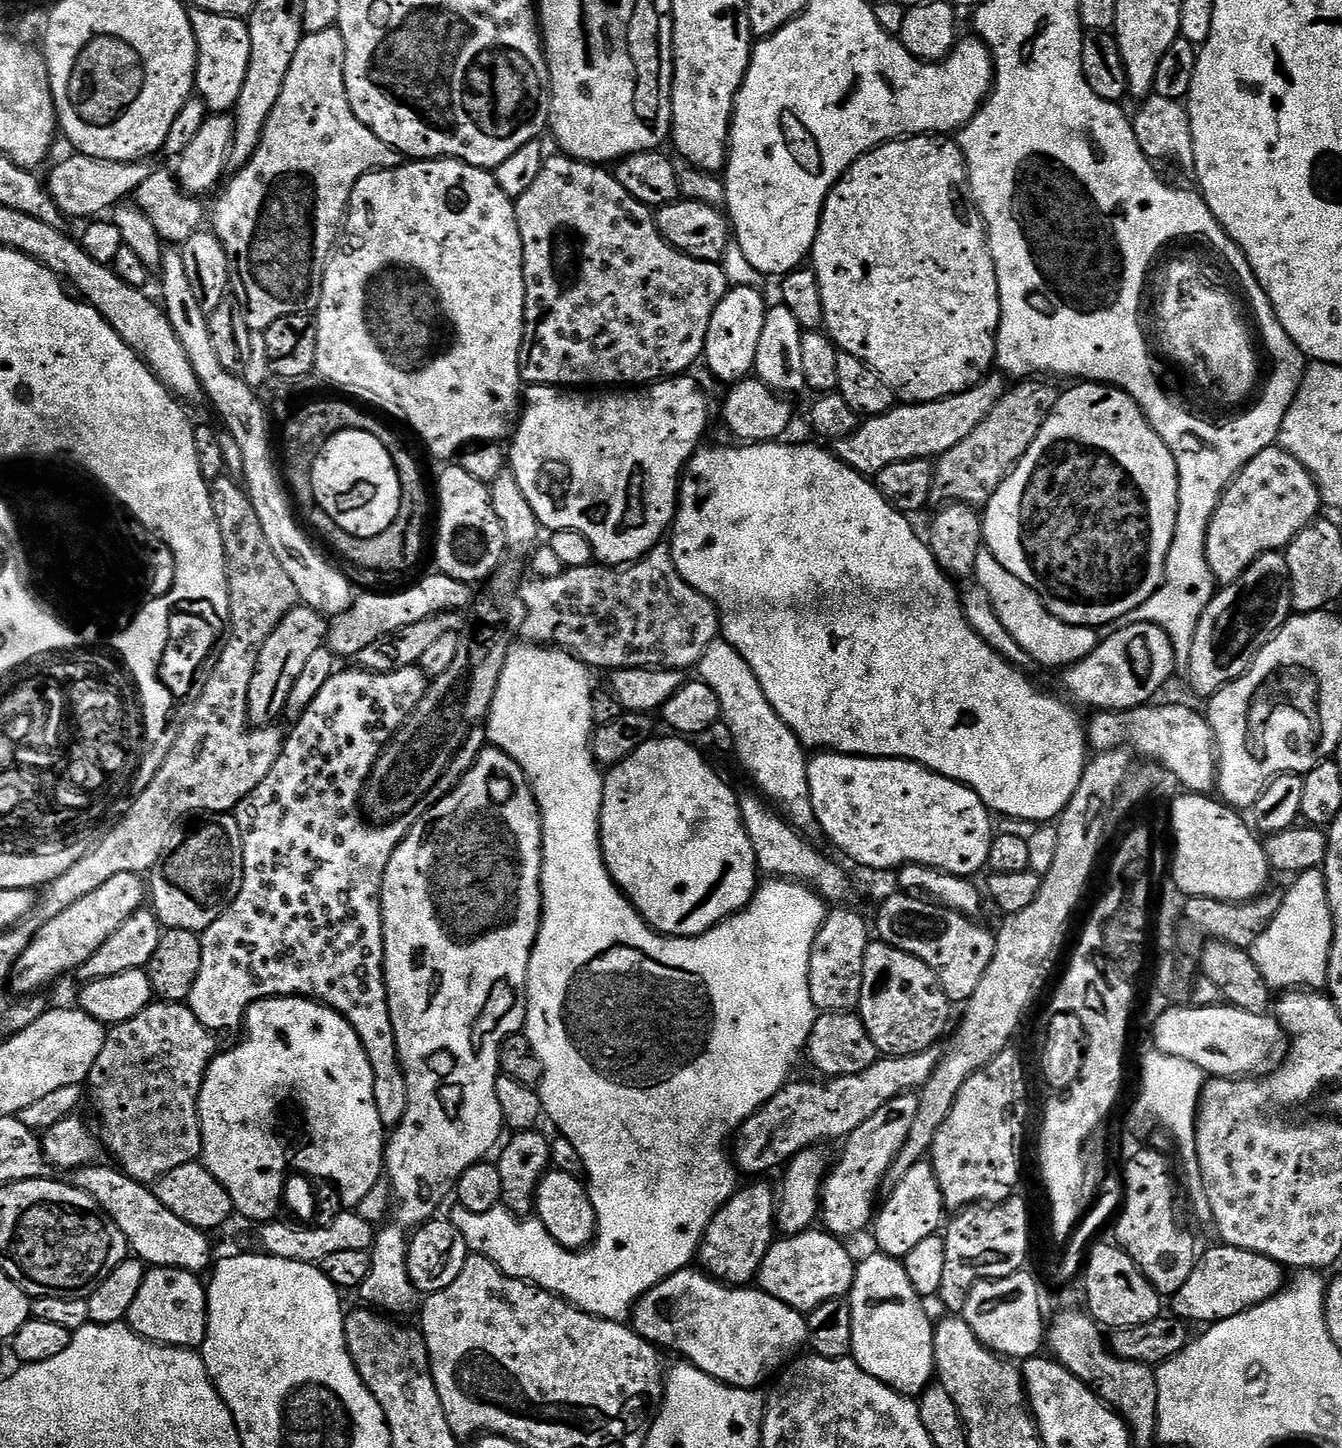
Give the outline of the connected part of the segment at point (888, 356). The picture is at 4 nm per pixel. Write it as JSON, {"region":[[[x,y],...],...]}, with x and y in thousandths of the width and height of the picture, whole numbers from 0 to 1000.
{"region":[[[703,93],[677,94],[672,97],[665,97],[662,99],[656,99],[655,102],[651,102],[645,108],[639,109],[632,115],[632,118],[629,119],[626,125],[617,132],[617,136],[611,148],[610,162],[607,164],[607,170],[604,175],[604,184],[608,189],[610,198],[613,200],[613,214],[614,215],[613,229],[617,230],[617,233],[623,237],[623,240],[627,243],[634,244],[636,247],[645,250],[651,255],[657,261],[657,264],[660,264],[660,267],[663,267],[663,269],[668,273],[668,277],[674,279],[689,279],[690,278],[696,278],[697,276],[703,276],[706,273],[710,273],[715,271],[719,271],[721,268],[725,268],[726,266],[733,262],[735,258],[738,255],[736,253],[738,251],[740,253],[743,251],[742,231],[745,228],[745,198],[744,198],[744,192],[742,191],[741,178],[739,177],[738,173],[736,172],[736,158],[733,156],[733,151],[730,150],[730,146],[727,144],[727,139],[724,137],[724,131],[721,129],[721,115],[718,111],[718,107],[717,106],[715,100],[712,96],[707,95]]]}

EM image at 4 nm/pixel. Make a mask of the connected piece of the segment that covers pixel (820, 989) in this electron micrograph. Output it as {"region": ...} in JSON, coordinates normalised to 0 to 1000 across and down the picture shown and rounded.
{"region":[[[623,626],[618,629],[617,633],[613,637],[613,640],[610,642],[610,645],[607,648],[607,653],[604,656],[604,667],[602,668],[602,677],[604,678],[604,689],[607,692],[607,695],[611,699],[633,699],[641,695],[641,690],[642,689],[642,667],[645,664],[645,656],[648,651],[648,638],[644,636],[644,633],[635,626]]]}

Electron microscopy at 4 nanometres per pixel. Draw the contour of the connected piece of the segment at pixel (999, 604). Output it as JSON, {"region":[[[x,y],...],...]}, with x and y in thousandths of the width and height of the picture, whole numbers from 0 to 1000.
{"region":[[[732,380],[729,383],[726,401],[730,405],[735,407],[735,410],[738,410],[738,416],[744,427],[747,427],[747,432],[750,432],[756,443],[759,443],[759,446],[765,449],[770,459],[776,459],[778,461],[795,463],[800,459],[808,456],[820,443],[817,434],[795,431],[782,424],[776,413],[773,413],[773,410],[768,407],[765,402],[756,399],[756,396],[753,396],[753,394],[750,394],[750,391],[747,391],[747,388],[744,388],[739,381]]]}

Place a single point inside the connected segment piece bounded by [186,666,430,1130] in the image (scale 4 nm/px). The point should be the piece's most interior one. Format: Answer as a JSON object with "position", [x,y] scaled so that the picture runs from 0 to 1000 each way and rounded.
{"position":[229,637]}

